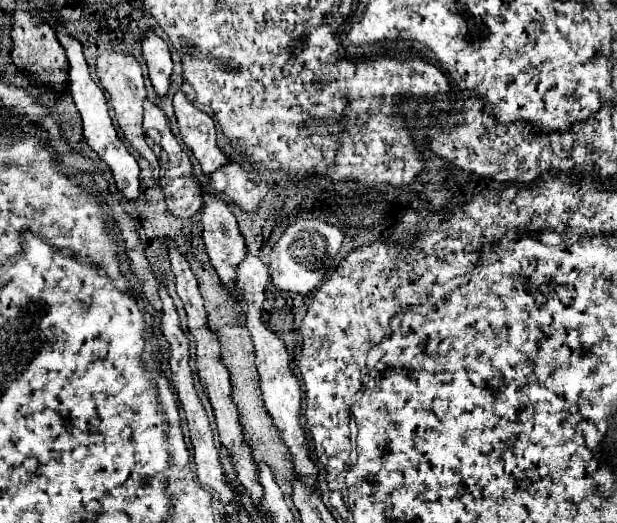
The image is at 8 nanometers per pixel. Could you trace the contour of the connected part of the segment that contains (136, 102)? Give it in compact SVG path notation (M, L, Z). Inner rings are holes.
M104 52L98 56L98 64L96 64L96 74L100 78L100 84L104 86L104 90L110 96L110 104L116 116L116 122L124 134L124 138L130 142L130 146L148 160L150 168L152 168L152 178L158 182L158 172L160 172L160 162L156 162L154 152L150 150L148 142L146 142L146 132L142 128L142 104L146 98L146 88L144 88L144 78L142 78L142 68L136 62L136 58L132 58L130 54L118 54L118 52Z

